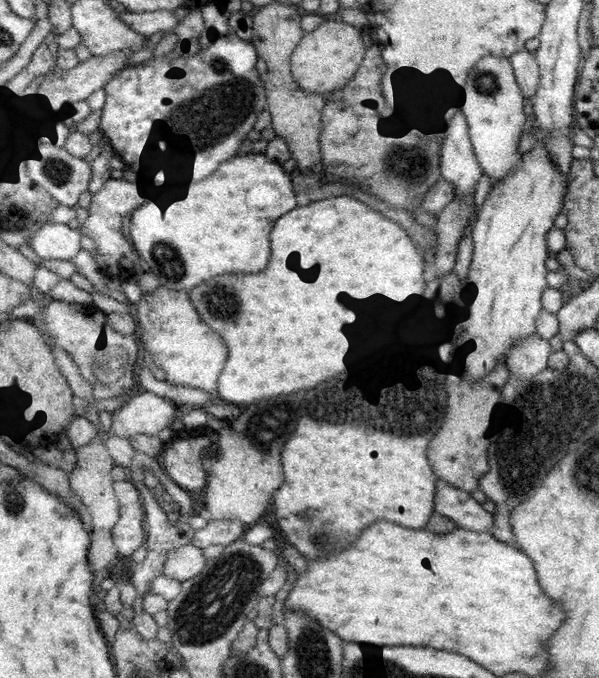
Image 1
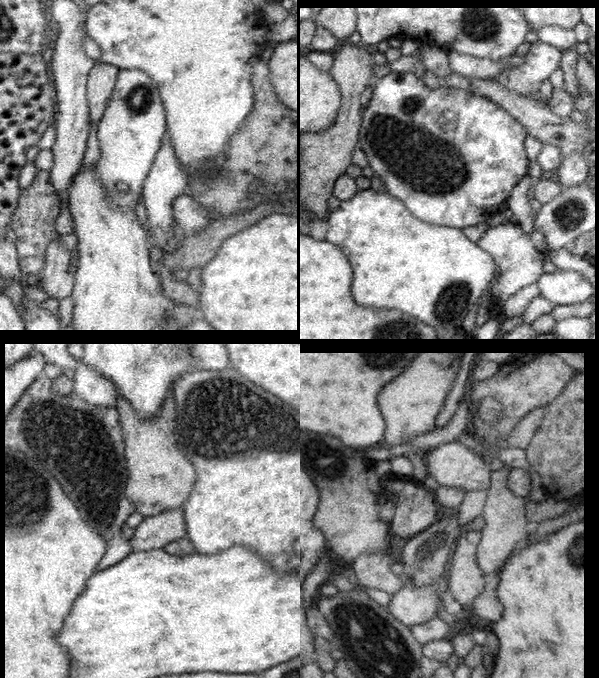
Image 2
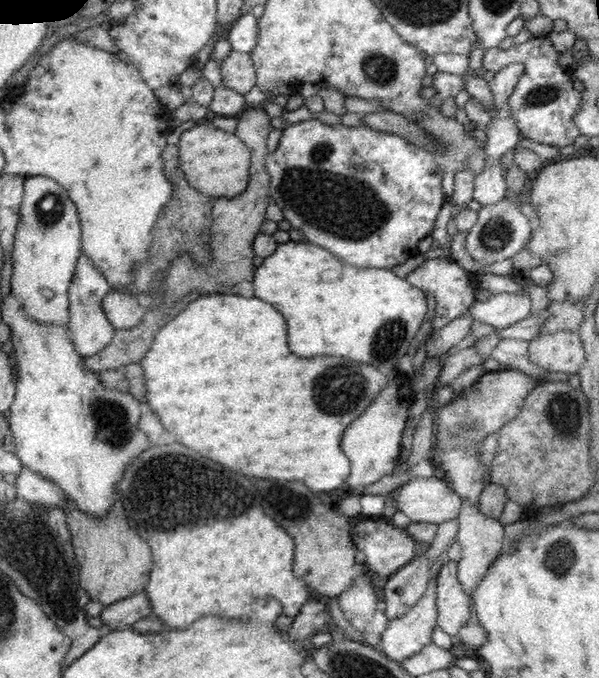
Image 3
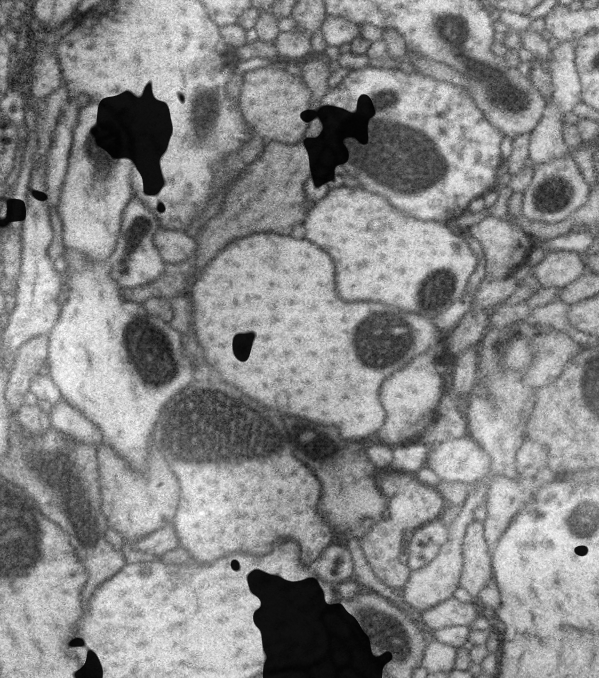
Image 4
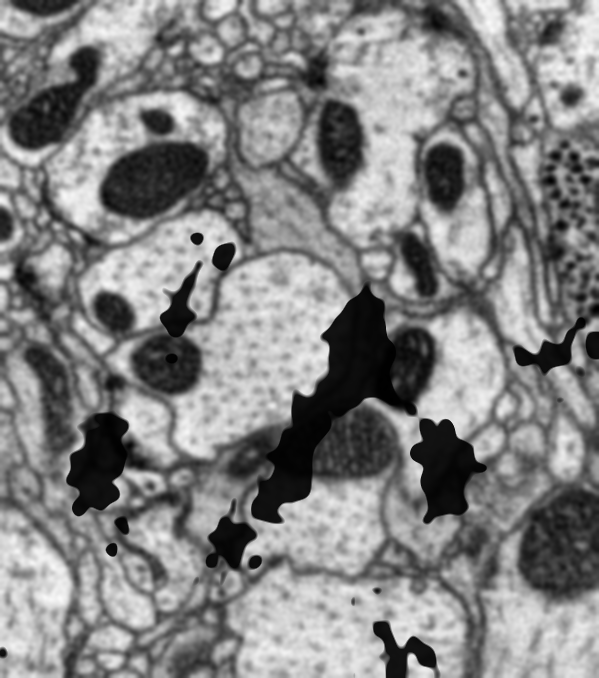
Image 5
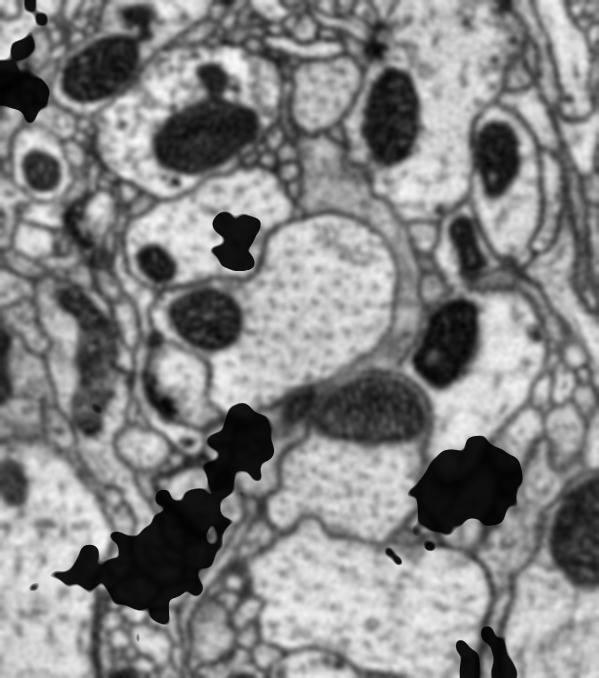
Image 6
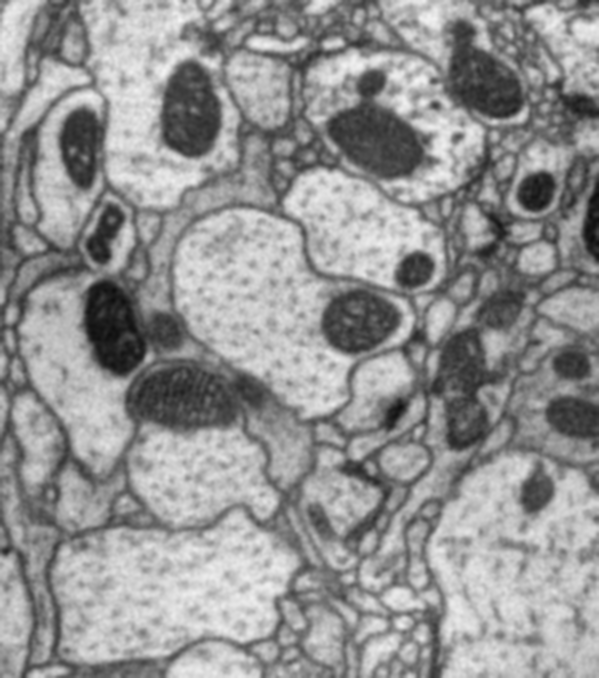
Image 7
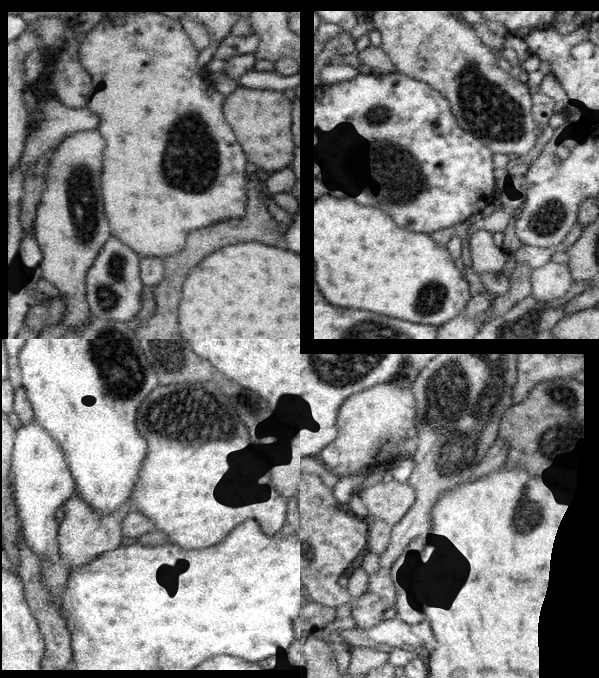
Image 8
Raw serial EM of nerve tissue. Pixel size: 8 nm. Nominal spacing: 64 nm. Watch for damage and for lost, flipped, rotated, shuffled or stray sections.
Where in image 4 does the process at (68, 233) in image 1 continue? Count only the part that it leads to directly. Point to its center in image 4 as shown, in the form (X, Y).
(558, 270)

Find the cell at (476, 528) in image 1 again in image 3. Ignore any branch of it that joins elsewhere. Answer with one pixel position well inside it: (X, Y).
(121, 615)

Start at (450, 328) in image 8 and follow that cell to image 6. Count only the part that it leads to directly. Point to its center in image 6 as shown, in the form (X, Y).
(124, 311)

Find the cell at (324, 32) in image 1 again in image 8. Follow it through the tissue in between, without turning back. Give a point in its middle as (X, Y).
(261, 118)

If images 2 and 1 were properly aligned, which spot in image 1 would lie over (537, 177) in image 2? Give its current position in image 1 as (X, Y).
(86, 131)

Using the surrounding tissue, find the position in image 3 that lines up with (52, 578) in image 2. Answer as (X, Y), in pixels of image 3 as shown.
(21, 677)

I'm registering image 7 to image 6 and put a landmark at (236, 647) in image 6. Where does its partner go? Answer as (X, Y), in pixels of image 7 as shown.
(295, 647)

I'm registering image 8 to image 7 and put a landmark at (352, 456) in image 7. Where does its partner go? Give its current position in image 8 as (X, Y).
(339, 492)

